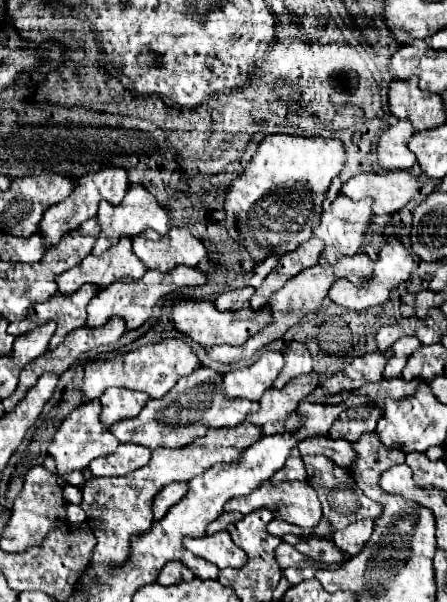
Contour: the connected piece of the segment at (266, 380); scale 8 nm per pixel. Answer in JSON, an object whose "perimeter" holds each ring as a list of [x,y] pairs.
{"perimeter":[[[264,351],[258,361],[246,369],[230,371],[224,375],[224,395],[230,399],[250,399],[258,401],[266,389],[272,387],[274,379],[280,375],[284,367],[282,353]]]}

